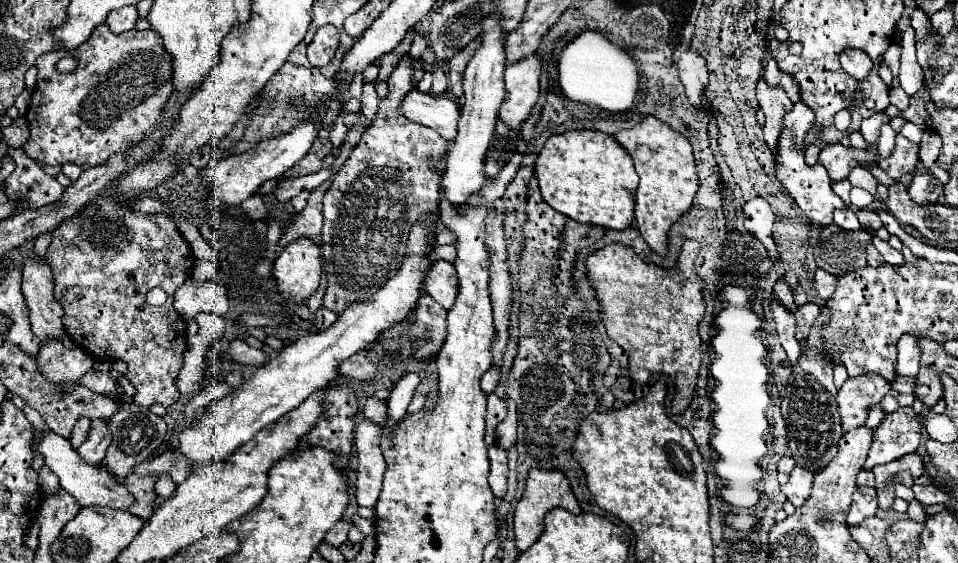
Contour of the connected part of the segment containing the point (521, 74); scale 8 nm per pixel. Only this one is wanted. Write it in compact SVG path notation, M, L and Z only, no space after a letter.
M528 55L528 57L522 59L520 63L508 65L506 71L504 71L506 97L504 97L504 103L502 103L502 107L500 107L498 121L502 121L512 133L516 133L516 137L518 137L520 125L524 123L524 119L530 115L534 103L538 101L538 93L540 93L538 77L540 77L540 61L538 61L538 55Z

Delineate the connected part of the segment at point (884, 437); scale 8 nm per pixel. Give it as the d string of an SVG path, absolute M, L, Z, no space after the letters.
M902 407L886 415L874 429L874 441L870 445L864 469L872 469L914 453L920 445L920 425L922 419L912 407Z

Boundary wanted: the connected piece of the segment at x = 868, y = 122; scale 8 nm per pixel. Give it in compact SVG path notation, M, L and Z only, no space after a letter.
M882 111L882 113L874 113L874 117L868 117L862 121L862 127L860 127L860 133L862 137L868 141L868 143L874 143L878 139L878 133L880 133L880 125L882 123L888 123L888 115Z

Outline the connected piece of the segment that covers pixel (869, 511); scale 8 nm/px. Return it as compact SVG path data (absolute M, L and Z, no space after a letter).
M856 487L854 491L854 501L852 501L852 507L848 511L848 525L858 525L862 523L862 519L868 519L868 517L874 517L876 515L876 489L874 487Z

